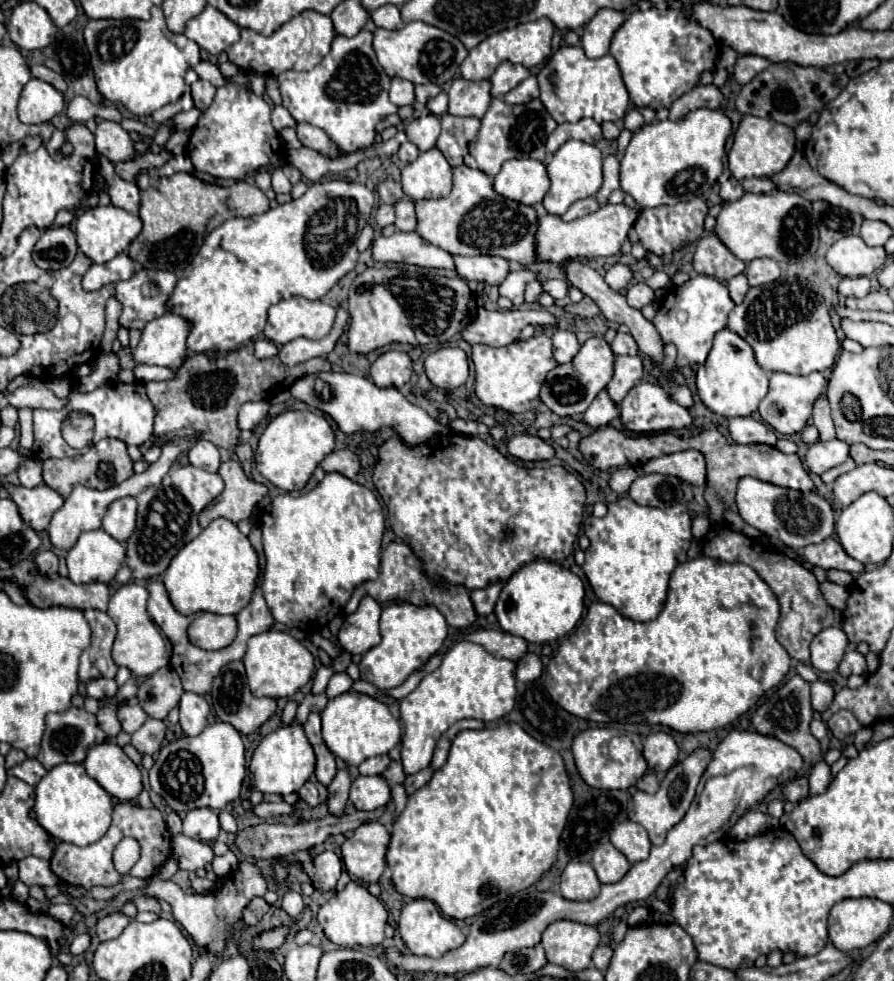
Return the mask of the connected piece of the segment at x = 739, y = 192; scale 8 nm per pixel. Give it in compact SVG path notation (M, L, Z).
M731 176L727 182L721 184L721 192L719 192L719 194L721 194L721 198L723 198L725 202L735 202L735 200L739 200L739 198L745 194L745 190L743 190L741 182Z

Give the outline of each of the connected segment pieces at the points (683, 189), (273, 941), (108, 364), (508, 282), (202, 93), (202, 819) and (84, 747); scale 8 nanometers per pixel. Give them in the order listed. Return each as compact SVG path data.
M697 108L677 122L663 120L663 122L645 124L633 134L625 150L625 156L621 160L621 188L627 194L631 194L641 208L677 204L683 200L703 196L707 190L711 190L713 182L723 172L725 142L729 134L731 134L731 120L721 110L711 110L711 108Z
M277 926L277 928L271 928L271 930L263 930L261 934L251 938L251 946L253 946L253 950L275 952L285 944L287 934L289 934L287 926Z
M101 354L95 366L95 372L87 378L79 378L77 390L79 392L91 392L99 386L111 384L117 380L117 372L119 372L119 358L117 354Z
M517 270L509 272L509 276L499 284L499 294L509 298L515 306L523 304L523 290L529 280L533 280L535 274L531 270Z
M199 78L197 82L193 82L193 84L191 84L191 94L193 94L195 108L199 108L199 110L209 108L209 104L213 102L215 92L217 92L217 88L215 88L211 82L207 82L207 80L201 80L201 78Z
M195 808L183 818L182 833L193 840L213 842L217 838L219 830L221 828L219 828L219 820L217 820L217 812L213 812L211 808Z
M71 706L67 712L63 714L49 714L45 718L45 734L43 734L43 742L41 742L41 750L37 754L37 760L41 760L41 764L51 770L57 764L63 762L83 762L85 754L91 746L105 742L105 732L99 728L97 720L93 714L89 714L83 708L75 708Z

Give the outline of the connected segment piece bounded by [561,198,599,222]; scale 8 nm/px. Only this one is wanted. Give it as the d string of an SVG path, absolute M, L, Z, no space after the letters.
M585 198L585 200L577 200L563 216L561 216L561 220L565 220L565 222L571 222L571 220L575 220L575 218L581 218L581 216L587 216L587 214L591 214L591 212L595 212L599 208L599 204L593 200L593 198Z

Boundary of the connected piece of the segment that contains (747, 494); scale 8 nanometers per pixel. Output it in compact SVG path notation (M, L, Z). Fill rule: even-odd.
M745 476L739 480L737 488L737 508L741 518L763 532L769 538L781 540L785 546L793 550L801 550L807 544L821 542L833 534L833 524L835 524L835 514L823 496L817 492L799 492L791 488L781 488L751 476Z

